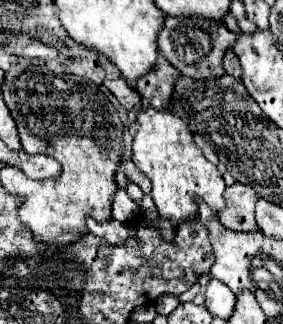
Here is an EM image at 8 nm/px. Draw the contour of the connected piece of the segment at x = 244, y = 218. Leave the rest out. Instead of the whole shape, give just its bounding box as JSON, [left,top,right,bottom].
[218,183,256,231]

